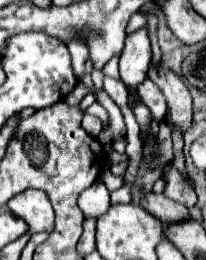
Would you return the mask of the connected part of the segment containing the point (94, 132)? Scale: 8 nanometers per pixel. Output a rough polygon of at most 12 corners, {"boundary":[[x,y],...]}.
{"boundary":[[91,114],[83,116],[83,128],[93,138],[101,134],[101,120]]}

